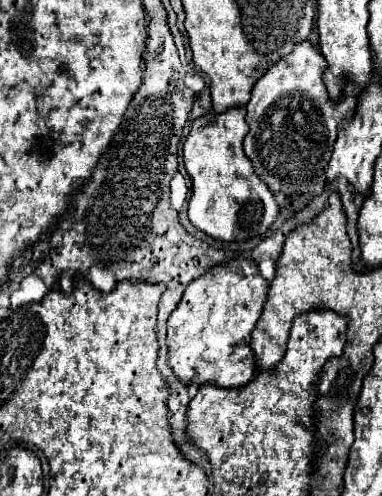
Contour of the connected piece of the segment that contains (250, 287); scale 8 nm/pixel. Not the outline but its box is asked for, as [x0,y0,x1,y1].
[167,260,267,386]

